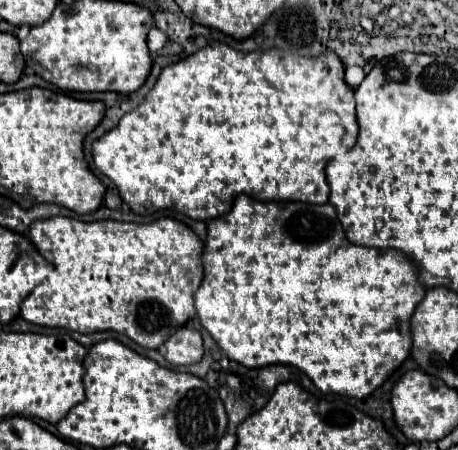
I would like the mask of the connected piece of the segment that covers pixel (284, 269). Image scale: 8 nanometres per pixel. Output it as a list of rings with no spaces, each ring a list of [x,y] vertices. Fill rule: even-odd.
[[[242,194],[236,198],[232,210],[224,214],[224,218],[208,220],[208,236],[202,252],[204,262],[204,278],[200,288],[194,294],[194,306],[200,318],[200,324],[210,332],[216,344],[226,352],[226,356],[234,362],[240,362],[248,368],[262,368],[270,364],[286,364],[302,370],[314,386],[322,394],[340,394],[348,398],[366,398],[376,388],[384,384],[384,380],[408,358],[412,348],[410,338],[410,316],[416,304],[424,298],[426,286],[420,284],[416,278],[416,266],[400,252],[400,250],[380,250],[380,248],[366,248],[350,244],[344,238],[342,224],[336,216],[332,204],[304,204],[304,202],[258,202]]]

